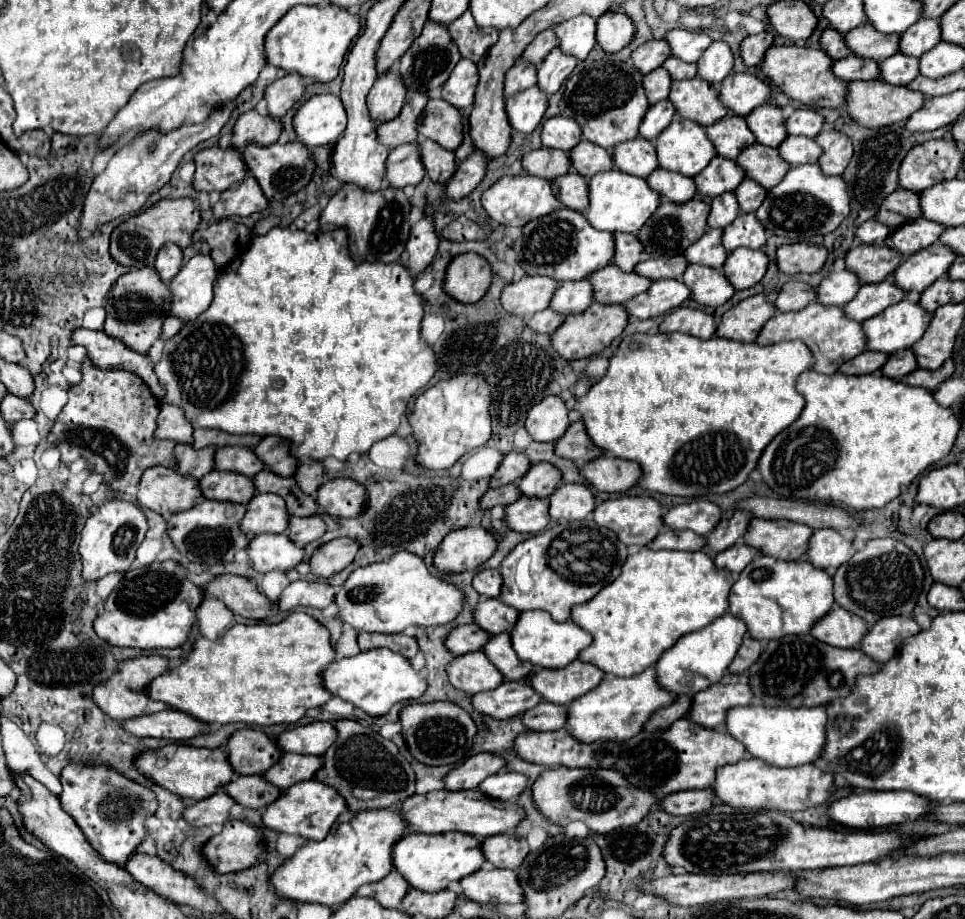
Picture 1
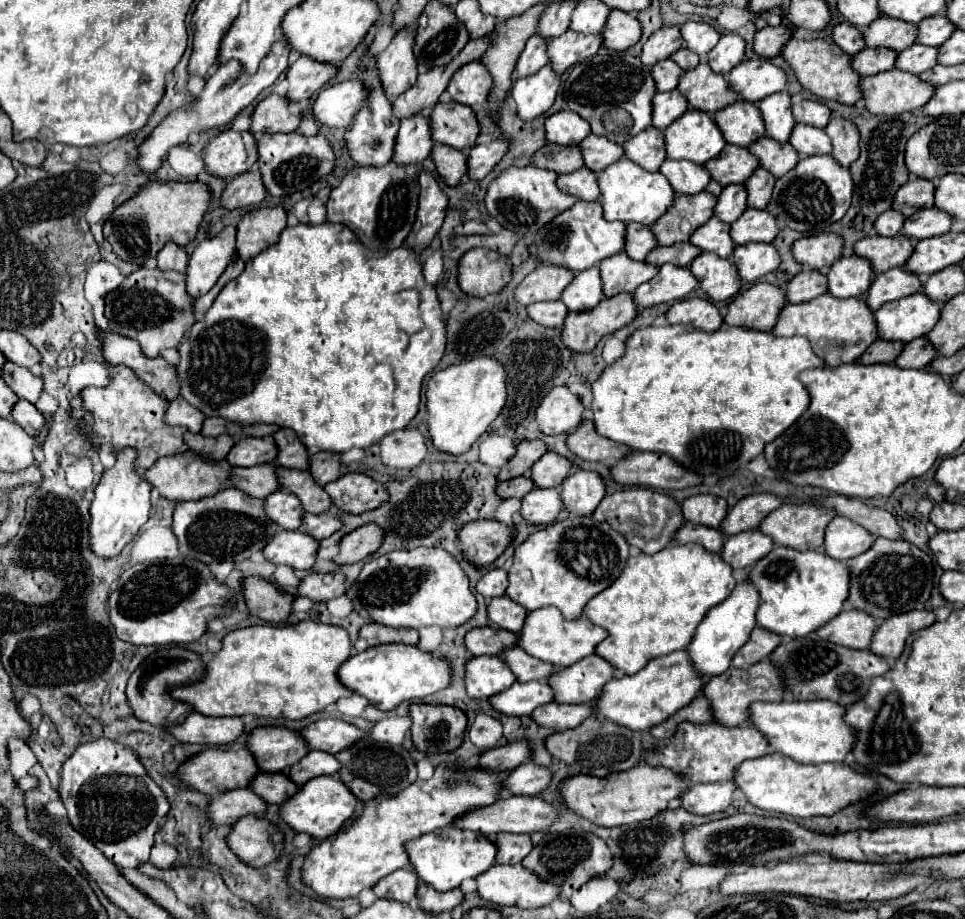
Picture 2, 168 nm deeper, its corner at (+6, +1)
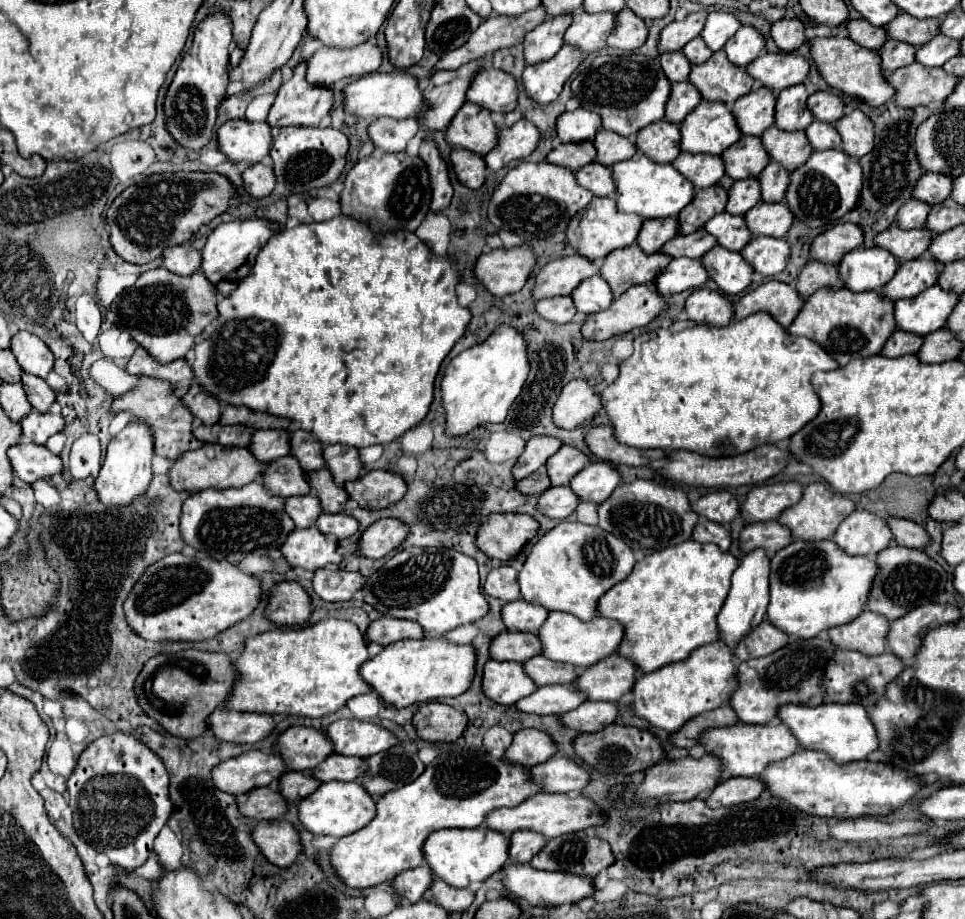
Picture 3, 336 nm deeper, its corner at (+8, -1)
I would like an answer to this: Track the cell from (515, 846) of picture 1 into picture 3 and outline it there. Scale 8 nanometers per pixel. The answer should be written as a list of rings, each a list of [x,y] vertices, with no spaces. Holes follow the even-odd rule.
[[[520,830],[520,832],[512,832],[510,836],[510,860],[514,862],[530,862],[530,858],[534,854],[538,854],[538,850],[542,850],[542,846],[546,844],[546,838],[542,838],[542,834],[534,834],[528,830]]]

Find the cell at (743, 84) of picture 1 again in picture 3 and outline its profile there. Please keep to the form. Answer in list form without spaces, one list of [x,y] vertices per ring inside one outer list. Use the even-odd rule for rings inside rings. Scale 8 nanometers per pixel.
[[[764,54],[746,66],[746,72],[764,88],[780,92],[788,86],[802,84],[808,74],[808,60],[796,54]]]

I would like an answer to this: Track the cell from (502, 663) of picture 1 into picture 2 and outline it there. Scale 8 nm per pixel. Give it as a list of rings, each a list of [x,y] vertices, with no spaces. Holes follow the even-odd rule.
[[[518,646],[508,648],[504,652],[504,660],[512,668],[512,672],[516,674],[518,682],[530,682],[530,680],[542,680],[544,682],[546,678],[550,678],[554,674],[554,664],[540,662],[538,658],[530,656],[528,652],[524,652]]]

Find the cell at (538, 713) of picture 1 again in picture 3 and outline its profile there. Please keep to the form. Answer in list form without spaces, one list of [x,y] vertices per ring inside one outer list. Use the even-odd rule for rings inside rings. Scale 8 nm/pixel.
[[[586,700],[582,706],[560,716],[566,728],[576,732],[598,732],[618,718],[618,708],[612,702],[592,702]]]

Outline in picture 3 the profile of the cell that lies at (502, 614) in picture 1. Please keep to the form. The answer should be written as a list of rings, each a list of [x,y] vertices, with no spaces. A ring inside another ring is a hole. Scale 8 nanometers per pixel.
[[[514,600],[502,606],[502,620],[508,630],[518,630],[518,632],[538,632],[542,622],[546,620],[548,610],[542,606],[534,606],[530,602]]]

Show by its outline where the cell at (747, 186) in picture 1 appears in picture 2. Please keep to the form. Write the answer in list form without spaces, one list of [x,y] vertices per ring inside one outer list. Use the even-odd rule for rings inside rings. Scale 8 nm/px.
[[[758,168],[746,182],[748,188],[748,206],[750,208],[766,208],[768,200],[772,198],[772,188],[774,188],[776,178],[772,178],[770,172],[764,168]]]

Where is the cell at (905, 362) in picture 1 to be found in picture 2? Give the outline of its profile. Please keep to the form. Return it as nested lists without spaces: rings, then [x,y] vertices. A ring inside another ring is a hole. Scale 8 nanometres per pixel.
[[[926,336],[916,338],[912,342],[908,342],[902,350],[902,354],[896,358],[896,366],[900,368],[926,368],[934,356],[936,356],[936,348],[926,340]]]

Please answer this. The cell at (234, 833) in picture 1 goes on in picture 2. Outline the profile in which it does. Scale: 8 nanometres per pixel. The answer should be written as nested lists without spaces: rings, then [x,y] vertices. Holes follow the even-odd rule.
[[[244,816],[234,824],[228,844],[242,862],[262,868],[282,854],[284,834],[262,816]]]

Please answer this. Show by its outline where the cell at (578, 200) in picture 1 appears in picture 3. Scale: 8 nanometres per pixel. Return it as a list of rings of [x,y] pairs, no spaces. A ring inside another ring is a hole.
[[[592,162],[592,164],[586,164],[584,168],[580,168],[576,172],[576,180],[582,188],[590,190],[594,196],[612,196],[614,194],[614,182],[610,182],[610,168],[598,164],[598,162]]]

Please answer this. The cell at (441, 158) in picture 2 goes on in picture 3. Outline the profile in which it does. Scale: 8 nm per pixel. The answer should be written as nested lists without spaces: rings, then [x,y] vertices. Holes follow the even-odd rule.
[[[462,148],[452,150],[450,164],[452,164],[452,170],[454,170],[458,182],[464,184],[466,188],[476,190],[484,184],[486,164],[484,164],[484,158],[480,154],[474,154],[474,152],[468,152]]]

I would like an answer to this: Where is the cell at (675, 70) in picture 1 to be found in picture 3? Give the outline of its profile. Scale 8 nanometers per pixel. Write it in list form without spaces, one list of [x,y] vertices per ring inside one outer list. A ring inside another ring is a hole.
[[[700,36],[694,38],[692,42],[688,42],[688,44],[682,48],[682,52],[684,52],[684,56],[688,58],[690,64],[702,64],[702,62],[706,62],[706,60],[712,56],[712,52],[704,46],[704,42],[702,42]]]

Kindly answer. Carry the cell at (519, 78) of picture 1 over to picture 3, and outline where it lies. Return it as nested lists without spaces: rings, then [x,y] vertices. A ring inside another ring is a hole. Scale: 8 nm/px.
[[[566,14],[562,18],[550,18],[526,34],[524,40],[526,66],[546,62],[562,48],[562,34],[566,32],[566,26],[570,26],[570,18],[572,14]]]

